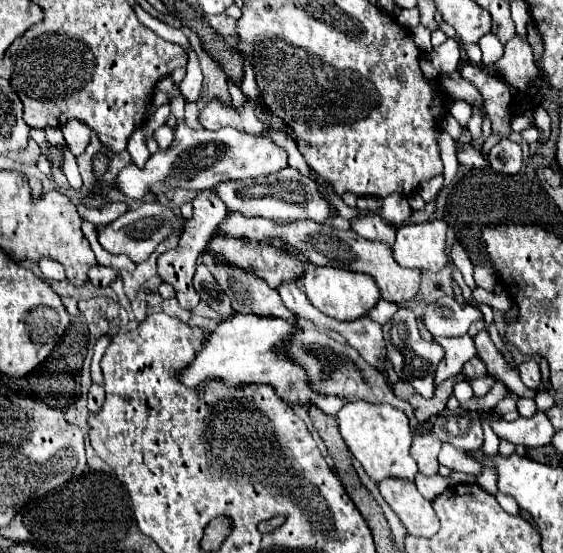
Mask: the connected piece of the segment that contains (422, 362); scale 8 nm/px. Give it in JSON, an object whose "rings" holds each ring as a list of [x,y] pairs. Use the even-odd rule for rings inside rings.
{"rings":[[[399,307],[399,311],[393,315],[393,319],[389,319],[383,325],[383,339],[385,339],[385,363],[391,363],[395,373],[399,375],[399,379],[407,379],[413,389],[423,395],[425,399],[433,397],[435,385],[433,385],[433,377],[435,377],[435,369],[439,365],[439,361],[443,359],[443,349],[441,345],[437,345],[435,341],[425,341],[419,335],[417,329],[417,317],[409,307]]]}

